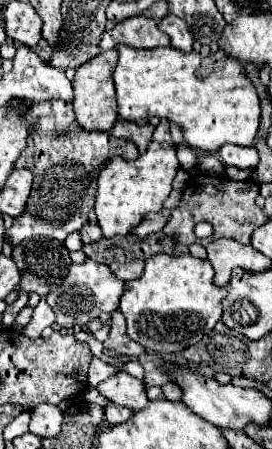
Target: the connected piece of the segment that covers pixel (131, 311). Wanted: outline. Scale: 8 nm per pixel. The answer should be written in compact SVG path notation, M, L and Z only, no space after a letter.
M158 253L158 255L150 257L150 259L146 261L146 267L144 267L142 277L138 277L138 279L134 279L134 281L128 281L128 283L124 285L124 295L120 297L120 307L118 307L118 309L120 309L122 315L126 317L126 323L128 323L128 337L134 339L134 341L138 341L146 351L154 351L154 353L158 353L158 355L180 353L180 351L184 351L186 347L196 345L196 343L198 343L204 335L208 335L208 333L214 329L214 325L220 321L220 317L222 317L222 299L228 295L228 289L216 287L214 281L212 281L212 277L214 277L214 269L212 269L210 261L208 261L208 259L196 259L196 257L192 257L190 253L186 253L186 255L164 255L164 253Z

